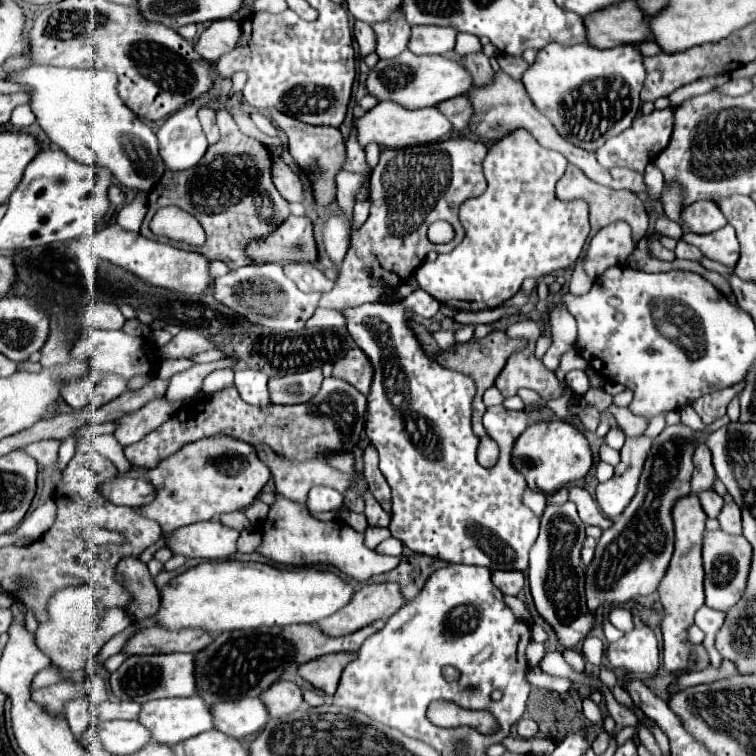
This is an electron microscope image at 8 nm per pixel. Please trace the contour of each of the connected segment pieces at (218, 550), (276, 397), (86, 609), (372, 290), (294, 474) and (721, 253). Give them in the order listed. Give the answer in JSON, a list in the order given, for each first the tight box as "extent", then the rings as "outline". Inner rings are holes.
[{"extent":[171,520,239,560],"outline":[[[219,520],[195,522],[173,532],[171,550],[187,558],[225,560],[237,552],[239,532]]]},{"extent":[269,368,323,404],"outline":[[[315,368],[311,372],[299,372],[299,374],[287,374],[281,378],[269,380],[269,394],[273,404],[301,404],[309,402],[321,388],[323,376],[321,368]]]},{"extent":[37,586,97,672],"outline":[[[77,586],[77,588],[63,588],[55,592],[49,606],[49,622],[39,624],[37,628],[37,644],[51,654],[51,662],[65,668],[67,672],[81,670],[87,666],[85,646],[93,642],[93,634],[97,630],[97,610],[93,602],[93,588],[91,586]]]},{"extent":[319,138,487,310],"outline":[[[449,138],[443,142],[409,146],[409,148],[383,148],[379,164],[377,164],[377,168],[373,168],[371,178],[369,178],[369,182],[371,182],[371,192],[369,192],[371,214],[369,214],[367,222],[359,230],[353,232],[351,248],[343,260],[341,276],[339,276],[335,288],[321,296],[319,306],[341,310],[345,306],[365,304],[365,302],[379,302],[379,304],[399,302],[397,288],[409,282],[413,272],[425,262],[427,252],[451,250],[453,246],[457,246],[463,240],[465,232],[459,224],[457,212],[459,212],[459,206],[467,198],[473,198],[473,196],[479,196],[485,192],[487,182],[485,182],[483,168],[481,168],[485,154],[487,154],[487,146],[483,142],[471,140],[471,138]],[[435,220],[447,220],[455,230],[455,238],[447,244],[441,244],[441,248],[437,248],[435,244],[431,244],[427,240],[427,228]],[[373,280],[379,280],[379,286],[371,286]]]},{"extent":[257,448,355,504],"outline":[[[257,448],[257,456],[269,466],[273,480],[275,480],[277,494],[281,494],[287,500],[293,500],[297,504],[307,504],[307,492],[311,486],[325,484],[325,486],[331,486],[337,492],[345,494],[355,484],[353,474],[337,472],[335,468],[329,468],[329,464],[325,464],[321,460],[293,464],[291,460],[285,460],[285,458],[269,452],[267,448]]]},{"extent":[683,226,739,266],"outline":[[[725,226],[717,232],[711,232],[711,234],[683,234],[683,240],[697,246],[707,258],[711,260],[717,260],[725,266],[735,266],[737,260],[739,260],[739,242],[735,238],[735,230],[733,226]]]}]

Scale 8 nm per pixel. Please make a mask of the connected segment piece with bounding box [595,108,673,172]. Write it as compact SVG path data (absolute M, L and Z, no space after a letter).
M653 110L651 114L641 114L637 120L633 120L633 126L625 132L621 132L619 136L615 136L613 140L605 142L595 154L597 160L601 162L601 166L611 168L611 166L623 166L623 168L631 168L637 172L643 172L645 166L649 162L655 160L655 156L659 152L663 152L671 140L671 132L673 132L673 110Z

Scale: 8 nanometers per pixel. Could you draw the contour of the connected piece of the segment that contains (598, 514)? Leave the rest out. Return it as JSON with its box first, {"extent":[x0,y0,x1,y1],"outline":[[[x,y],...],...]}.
{"extent":[569,486,613,530],"outline":[[[573,486],[573,488],[569,490],[569,500],[577,506],[577,512],[579,512],[581,520],[583,520],[585,524],[599,526],[599,528],[603,528],[603,530],[613,524],[611,520],[607,520],[607,518],[603,516],[603,512],[599,510],[597,502],[593,500],[593,496],[591,496],[585,488]]]}

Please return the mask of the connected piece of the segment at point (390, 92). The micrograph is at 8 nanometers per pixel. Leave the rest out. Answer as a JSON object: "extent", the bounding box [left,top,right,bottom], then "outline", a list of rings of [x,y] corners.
{"extent":[367,50,473,108],"outline":[[[405,50],[393,60],[379,60],[379,64],[369,72],[367,90],[379,100],[393,100],[405,108],[425,108],[437,106],[443,100],[465,94],[473,86],[473,76],[469,70],[449,56],[415,56]]]}

